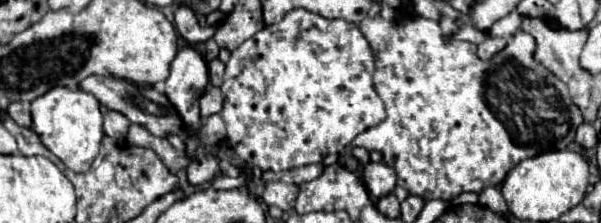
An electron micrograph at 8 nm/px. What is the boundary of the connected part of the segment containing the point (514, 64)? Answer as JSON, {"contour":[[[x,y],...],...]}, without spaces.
{"contour":[[[366,17],[360,23],[360,31],[376,55],[374,89],[384,103],[386,119],[360,133],[352,141],[352,147],[382,153],[384,163],[396,169],[398,185],[406,187],[408,195],[418,195],[424,201],[442,199],[450,203],[462,193],[482,193],[486,187],[500,185],[504,173],[520,159],[566,149],[574,141],[576,127],[572,125],[572,113],[566,103],[554,95],[558,93],[554,85],[548,83],[548,79],[554,77],[546,69],[532,71],[524,65],[532,63],[534,51],[532,37],[524,37],[528,33],[516,33],[498,55],[482,61],[472,49],[466,49],[466,45],[444,37],[438,21],[426,17],[412,17],[404,23]]]}

